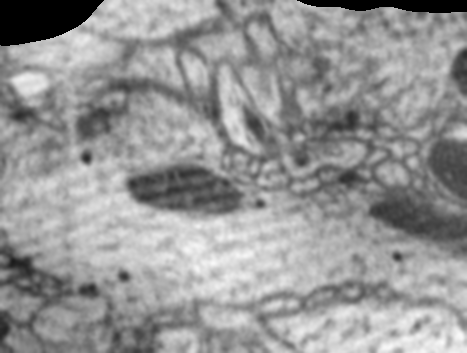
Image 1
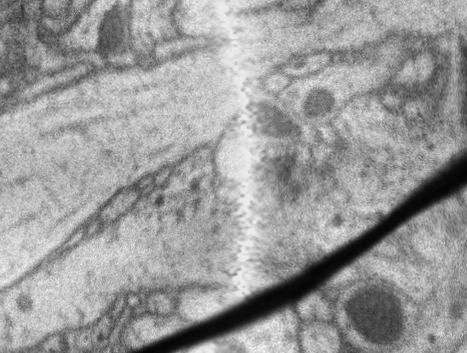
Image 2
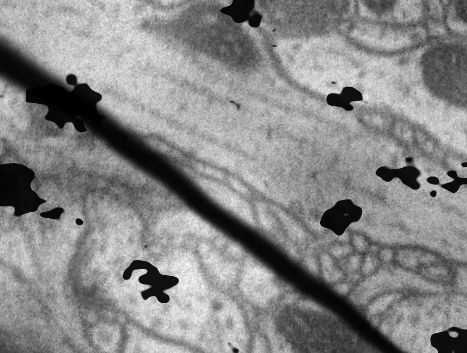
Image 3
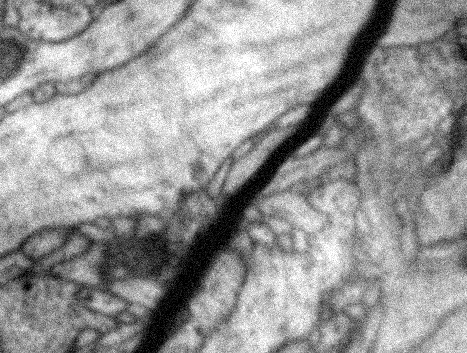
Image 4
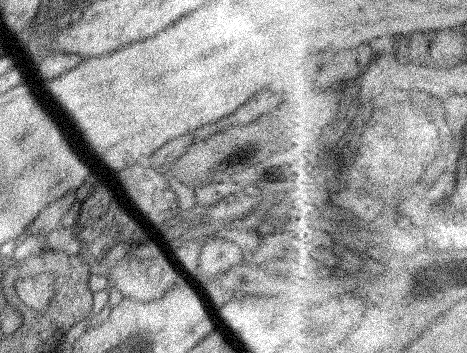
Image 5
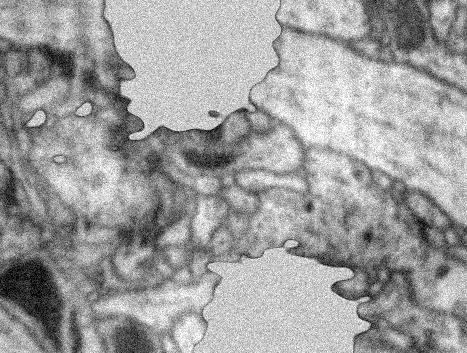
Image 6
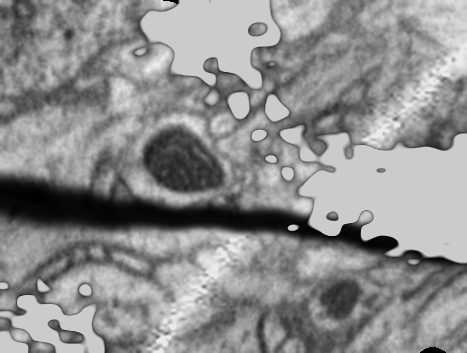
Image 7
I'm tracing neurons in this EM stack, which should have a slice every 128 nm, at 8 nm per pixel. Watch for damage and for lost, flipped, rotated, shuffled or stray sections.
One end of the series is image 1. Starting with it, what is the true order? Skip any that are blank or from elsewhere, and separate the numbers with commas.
1, 7, 2, 6, 5, 4, 3

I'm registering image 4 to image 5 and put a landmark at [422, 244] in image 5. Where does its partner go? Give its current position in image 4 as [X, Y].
[416, 231]

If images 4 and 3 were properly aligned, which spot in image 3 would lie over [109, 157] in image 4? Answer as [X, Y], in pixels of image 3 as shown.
[342, 180]

